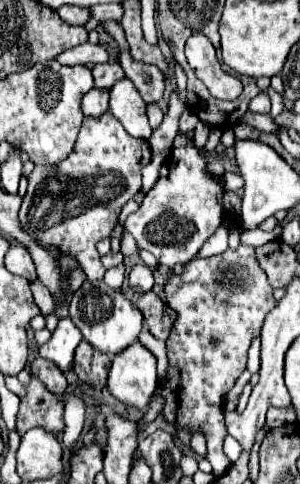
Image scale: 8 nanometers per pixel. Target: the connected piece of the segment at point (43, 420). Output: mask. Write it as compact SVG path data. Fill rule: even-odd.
M35 376L27 386L21 386L17 378L7 378L7 388L21 398L17 414L17 430L25 434L31 428L45 428L47 432L61 432L63 424L63 404L51 394Z

